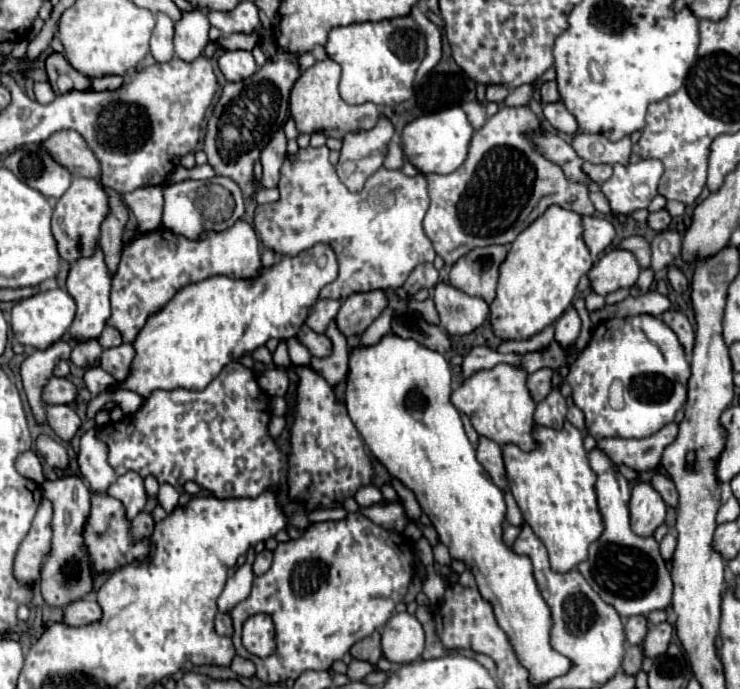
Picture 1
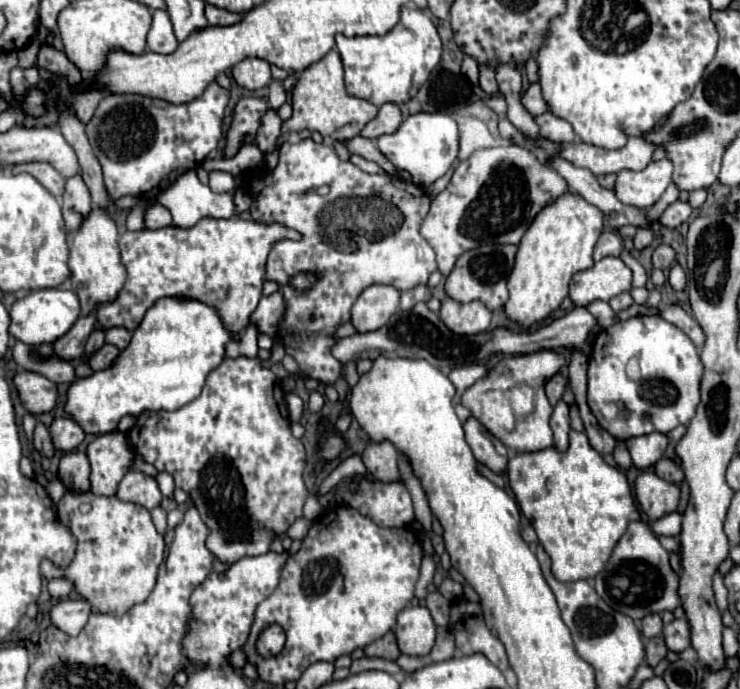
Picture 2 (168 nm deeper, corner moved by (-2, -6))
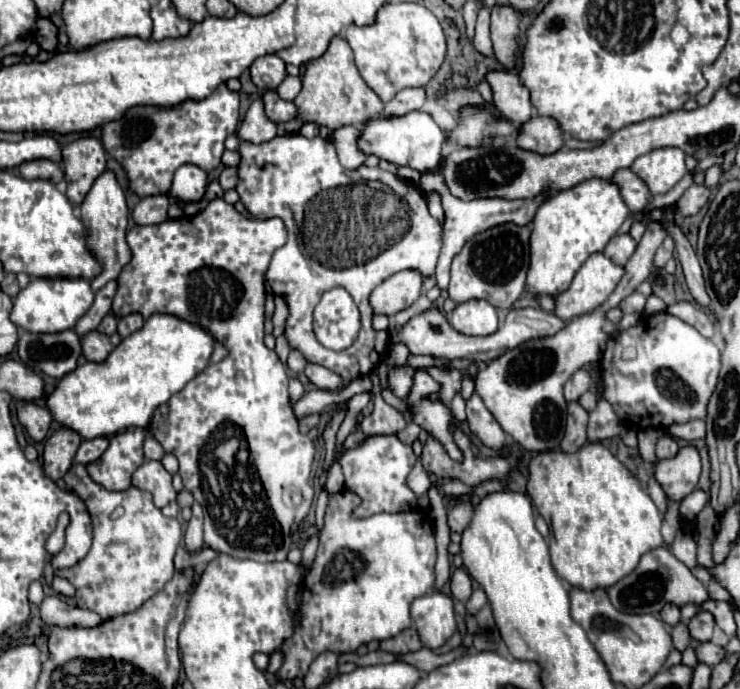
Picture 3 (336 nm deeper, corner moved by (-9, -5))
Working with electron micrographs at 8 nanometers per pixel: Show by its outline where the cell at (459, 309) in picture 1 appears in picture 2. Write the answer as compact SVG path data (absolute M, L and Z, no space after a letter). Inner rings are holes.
M448 297L442 301L440 317L450 331L458 335L474 335L488 329L492 313L480 301L458 303Z

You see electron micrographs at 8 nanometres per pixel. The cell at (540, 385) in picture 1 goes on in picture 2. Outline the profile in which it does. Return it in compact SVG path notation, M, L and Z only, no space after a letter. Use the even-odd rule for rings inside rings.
M562 373L554 375L554 377L546 383L546 395L548 395L548 399L550 399L552 405L556 405L556 403L562 399L566 385L568 385L568 377L564 377Z

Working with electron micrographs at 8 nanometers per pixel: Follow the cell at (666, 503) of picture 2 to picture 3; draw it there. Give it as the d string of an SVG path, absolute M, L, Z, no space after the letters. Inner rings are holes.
M693 446L681 448L677 456L659 460L655 466L655 480L673 502L683 502L683 498L695 490L699 474L701 458Z

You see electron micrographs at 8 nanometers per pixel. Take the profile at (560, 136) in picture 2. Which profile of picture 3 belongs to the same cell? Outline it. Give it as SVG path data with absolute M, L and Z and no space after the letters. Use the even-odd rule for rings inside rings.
M533 116L519 128L515 142L523 150L551 154L563 148L563 130L559 122L549 116Z

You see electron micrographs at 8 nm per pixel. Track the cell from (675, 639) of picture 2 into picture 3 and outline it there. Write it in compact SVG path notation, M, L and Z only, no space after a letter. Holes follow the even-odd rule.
M699 612L689 620L689 634L695 642L709 642L713 634L713 626L715 626L713 616L709 612Z

